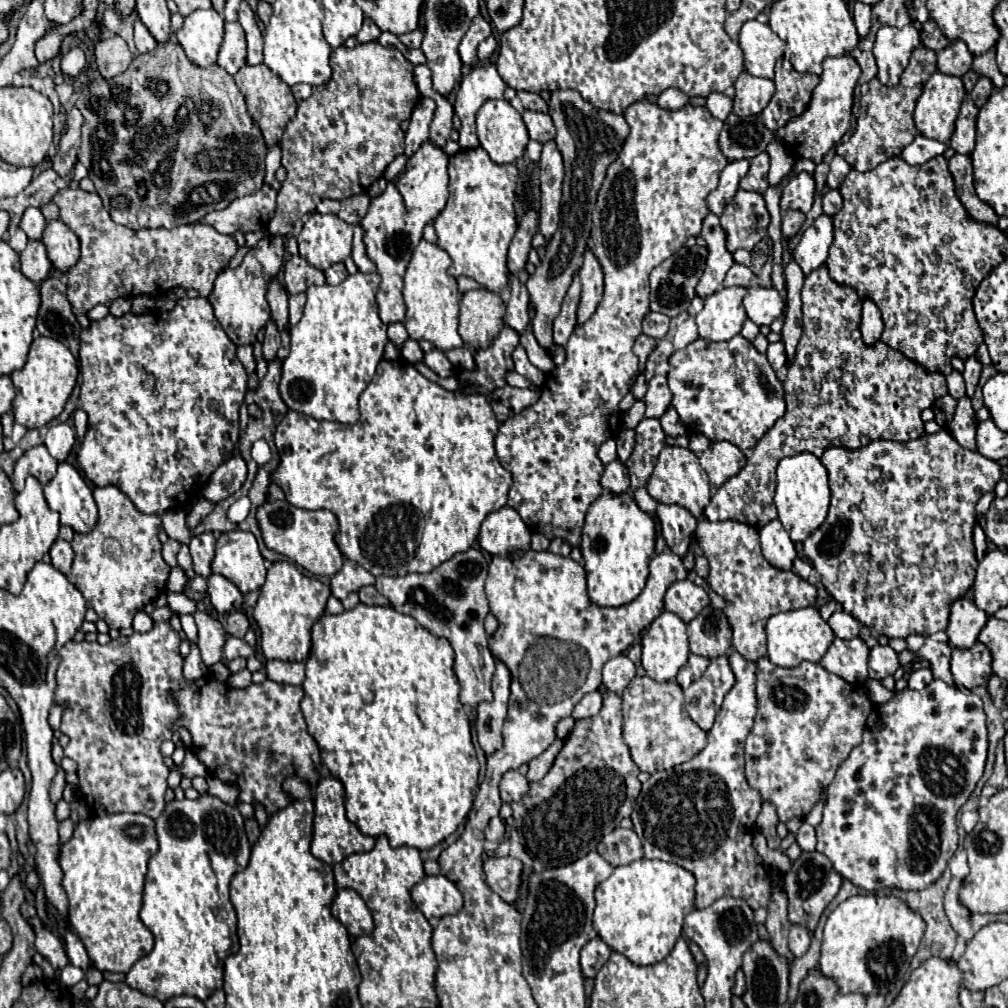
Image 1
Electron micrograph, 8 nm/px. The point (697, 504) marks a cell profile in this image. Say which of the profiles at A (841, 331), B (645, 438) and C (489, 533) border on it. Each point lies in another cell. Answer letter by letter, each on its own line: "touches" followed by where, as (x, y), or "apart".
A: touches (705, 506)
B: touches (654, 465)
C: apart

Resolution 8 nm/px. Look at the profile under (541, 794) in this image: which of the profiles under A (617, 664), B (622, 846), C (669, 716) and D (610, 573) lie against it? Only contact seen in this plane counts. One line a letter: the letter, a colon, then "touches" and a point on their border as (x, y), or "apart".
A: touches (612, 691)
B: touches (599, 840)
C: touches (623, 737)
D: apart

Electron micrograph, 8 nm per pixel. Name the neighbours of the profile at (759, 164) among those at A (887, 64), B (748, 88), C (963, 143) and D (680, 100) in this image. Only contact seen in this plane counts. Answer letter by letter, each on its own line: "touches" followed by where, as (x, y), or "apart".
A: apart
B: apart
C: apart
D: apart

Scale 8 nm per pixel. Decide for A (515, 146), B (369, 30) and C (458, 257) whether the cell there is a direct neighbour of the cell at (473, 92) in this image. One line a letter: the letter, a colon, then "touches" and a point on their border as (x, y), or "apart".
A: touches (477, 112)
B: apart
C: touches (470, 147)

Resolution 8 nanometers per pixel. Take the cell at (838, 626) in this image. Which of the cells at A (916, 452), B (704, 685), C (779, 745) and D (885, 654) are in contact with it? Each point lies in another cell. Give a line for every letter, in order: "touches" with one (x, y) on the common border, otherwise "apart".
A: touches (851, 614)
B: apart
C: apart
D: apart

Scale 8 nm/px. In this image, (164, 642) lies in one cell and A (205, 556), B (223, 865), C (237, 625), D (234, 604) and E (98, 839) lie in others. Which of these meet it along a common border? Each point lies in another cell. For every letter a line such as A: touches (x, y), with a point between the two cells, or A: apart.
A: apart
B: touches (161, 812)
C: apart
D: apart
E: touches (124, 812)

